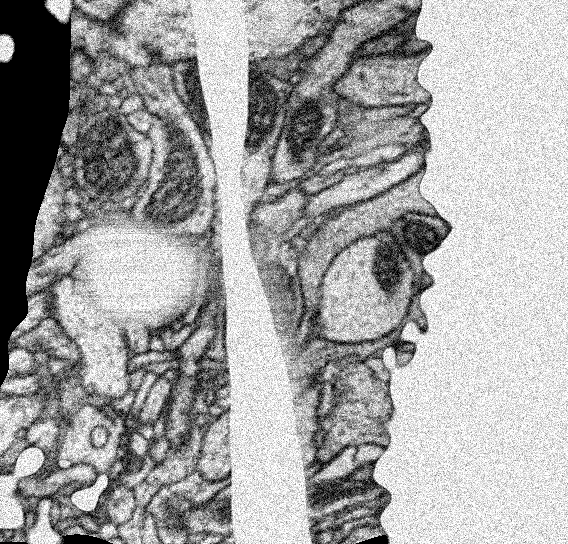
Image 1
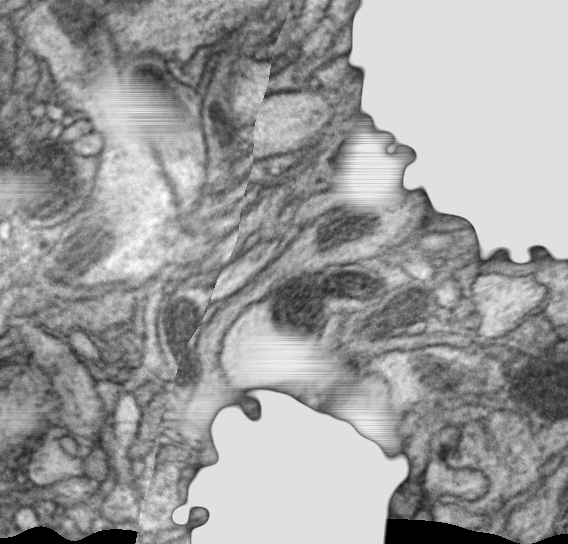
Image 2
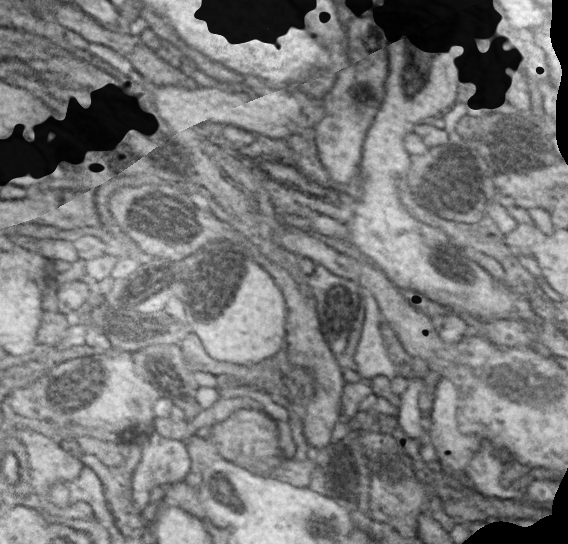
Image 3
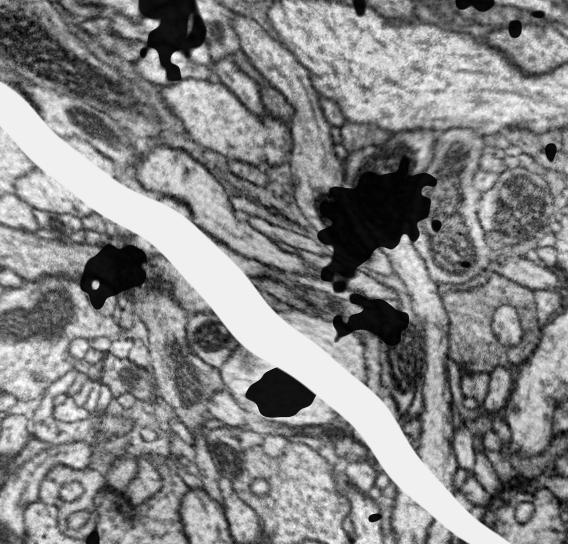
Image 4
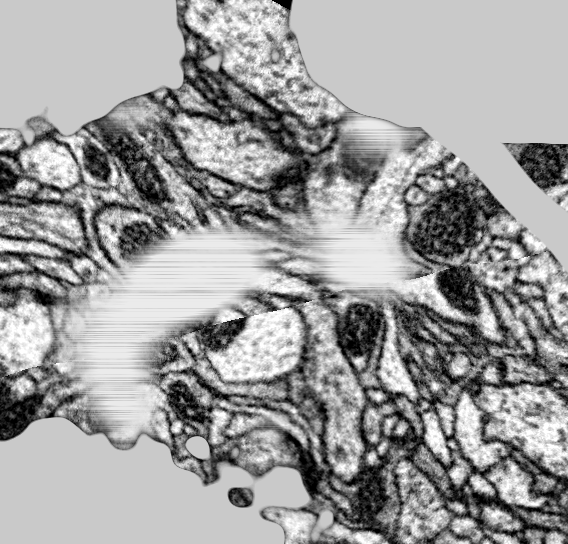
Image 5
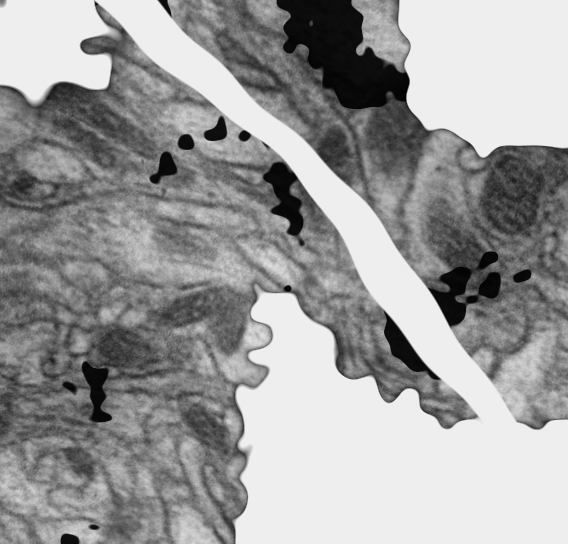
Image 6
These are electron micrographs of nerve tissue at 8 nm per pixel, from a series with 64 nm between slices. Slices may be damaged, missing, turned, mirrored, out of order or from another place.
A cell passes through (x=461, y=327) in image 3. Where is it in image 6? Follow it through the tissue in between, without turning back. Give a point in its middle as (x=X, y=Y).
(x=483, y=361)

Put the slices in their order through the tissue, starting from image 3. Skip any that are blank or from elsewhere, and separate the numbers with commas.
3, 5, 2, 6, 1, 4

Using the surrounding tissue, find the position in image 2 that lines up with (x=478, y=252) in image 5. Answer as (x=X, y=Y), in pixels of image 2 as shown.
(x=12, y=218)

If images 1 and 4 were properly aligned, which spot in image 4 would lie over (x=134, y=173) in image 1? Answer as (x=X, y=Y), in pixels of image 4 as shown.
(x=493, y=227)

